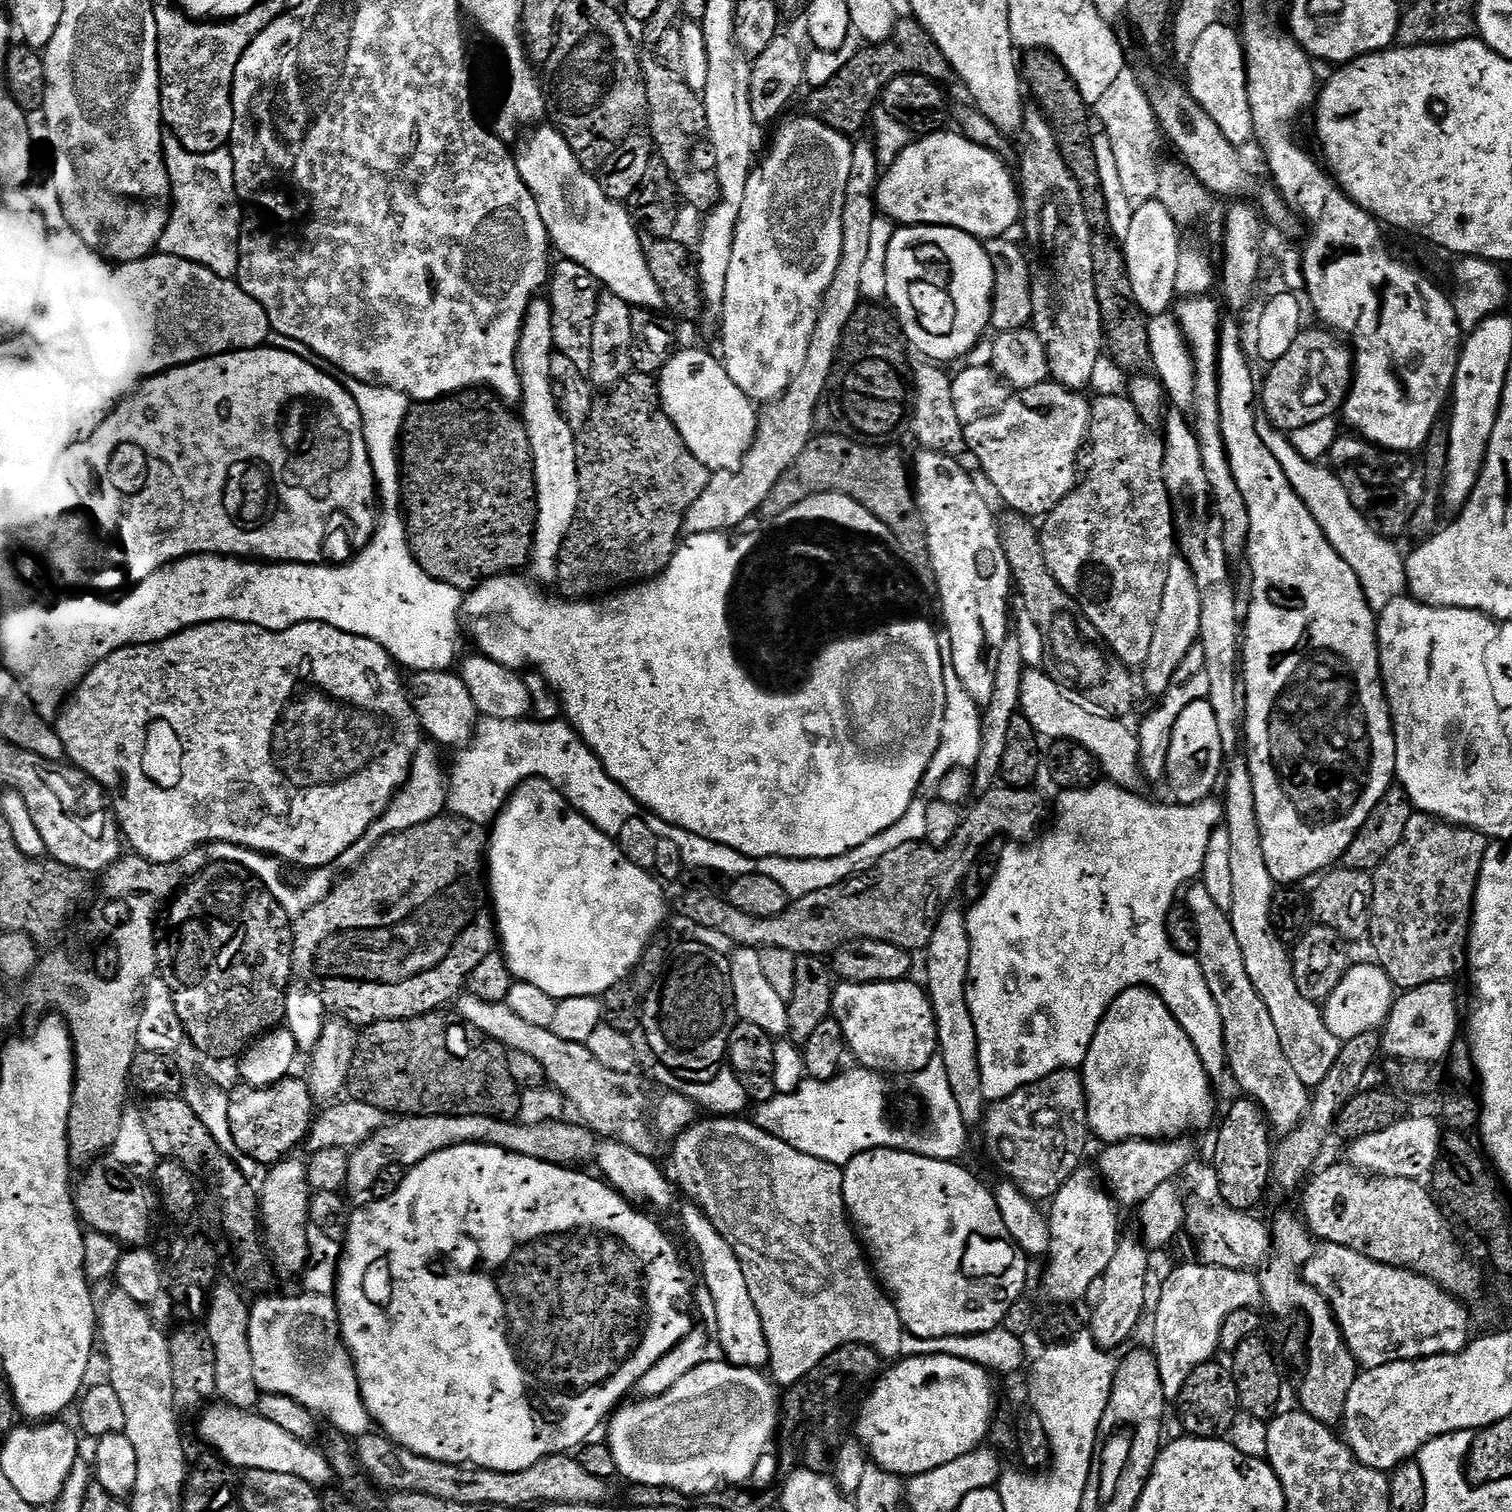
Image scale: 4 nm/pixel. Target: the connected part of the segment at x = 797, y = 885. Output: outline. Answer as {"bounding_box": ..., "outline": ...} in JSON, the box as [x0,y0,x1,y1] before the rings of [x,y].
{"bounding_box":[647,815,896,898],"outline":[[[649,815],[647,821],[650,829],[654,830],[654,834],[659,838],[669,839],[678,846],[685,869],[705,868],[708,872],[721,872],[722,875],[728,876],[727,878],[745,876],[751,872],[766,874],[766,878],[774,878],[774,882],[778,882],[778,886],[782,886],[782,890],[786,890],[786,894],[790,898],[814,894],[814,890],[826,890],[830,886],[838,886],[843,880],[849,880],[857,872],[864,871],[870,863],[870,858],[875,858],[882,854],[890,854],[890,850],[894,850],[892,844],[896,844],[896,827],[890,826],[890,830],[870,838],[870,842],[862,842],[862,846],[858,846],[838,858],[787,860],[786,858],[775,856],[774,858],[762,858],[755,861],[752,857],[742,854],[738,850],[730,850],[730,846],[722,846],[718,842],[710,842],[698,834],[690,834],[690,830],[676,828],[657,816]]]}

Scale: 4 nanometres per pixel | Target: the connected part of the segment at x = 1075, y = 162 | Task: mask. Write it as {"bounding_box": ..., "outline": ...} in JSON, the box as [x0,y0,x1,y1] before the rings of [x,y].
{"bounding_box":[1022,54,1109,233],"outline":[[[1032,54],[1028,61],[1022,64],[1022,80],[1025,85],[1032,87],[1036,95],[1035,103],[1039,105],[1052,128],[1056,131],[1056,140],[1060,143],[1066,164],[1070,166],[1070,174],[1078,182],[1082,190],[1084,203],[1084,217],[1088,219],[1089,229],[1093,233],[1109,231],[1108,203],[1102,194],[1102,178],[1098,170],[1098,158],[1094,154],[1094,146],[1090,135],[1088,136],[1088,116],[1090,120],[1089,105],[1084,103],[1082,94],[1078,94],[1078,86],[1066,74],[1066,70],[1047,54]]]}

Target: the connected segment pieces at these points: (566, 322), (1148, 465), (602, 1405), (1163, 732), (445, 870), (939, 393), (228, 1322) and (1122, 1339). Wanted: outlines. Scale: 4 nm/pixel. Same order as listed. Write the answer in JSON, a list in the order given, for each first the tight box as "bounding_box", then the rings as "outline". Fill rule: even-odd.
[{"bounding_box":[550,259,602,374],"outline":[[[557,259],[550,272],[550,303],[554,322],[555,351],[566,355],[585,374],[592,370],[592,343],[594,342],[594,310],[598,310],[598,298],[602,285],[586,266],[578,266],[573,260]]]},{"bounding_box":[1039,394,1178,670],"outline":[[[1120,394],[1120,396],[1100,396],[1097,400],[1091,401],[1092,406],[1092,426],[1090,429],[1090,448],[1092,444],[1092,469],[1088,472],[1088,481],[1081,483],[1074,491],[1064,499],[1053,512],[1049,512],[1047,516],[1043,517],[1042,527],[1039,529],[1040,541],[1042,542],[1042,550],[1046,554],[1046,566],[1050,566],[1050,574],[1054,574],[1054,578],[1058,582],[1058,586],[1062,586],[1062,590],[1066,590],[1066,594],[1070,594],[1075,600],[1080,601],[1080,609],[1084,611],[1084,616],[1094,626],[1094,630],[1098,630],[1100,639],[1104,641],[1109,652],[1112,653],[1116,659],[1121,660],[1124,665],[1130,670],[1143,669],[1146,662],[1146,654],[1150,654],[1150,642],[1154,639],[1154,626],[1158,622],[1158,610],[1162,610],[1162,594],[1166,591],[1166,574],[1168,573],[1168,567],[1172,561],[1172,557],[1177,555],[1178,552],[1178,537],[1176,534],[1176,526],[1172,519],[1172,499],[1168,497],[1168,491],[1166,490],[1166,482],[1164,481],[1164,441],[1150,426],[1146,426],[1146,422],[1142,422],[1142,418],[1138,418],[1138,410],[1134,410],[1134,406],[1128,400],[1127,395]],[[1120,462],[1120,490],[1116,490],[1116,464]]]},{"bounding_box":[334,1144,694,1472],"outline":[[[463,1144],[462,1146],[450,1146],[438,1154],[430,1154],[430,1158],[423,1160],[421,1164],[407,1169],[404,1174],[402,1186],[394,1190],[381,1200],[373,1199],[372,1204],[360,1208],[351,1213],[348,1222],[348,1236],[342,1245],[340,1257],[340,1274],[336,1277],[336,1290],[334,1299],[336,1307],[340,1309],[340,1333],[344,1335],[344,1344],[348,1353],[352,1355],[352,1361],[356,1367],[356,1377],[360,1383],[360,1393],[364,1399],[364,1405],[373,1421],[378,1425],[379,1431],[390,1437],[398,1446],[406,1450],[414,1450],[414,1454],[422,1454],[422,1458],[434,1458],[438,1462],[447,1464],[466,1464],[473,1468],[485,1468],[486,1470],[498,1470],[499,1472],[517,1472],[534,1466],[547,1456],[559,1456],[571,1453],[579,1449],[589,1439],[587,1437],[596,1427],[603,1425],[616,1411],[618,1405],[625,1399],[624,1395],[635,1389],[636,1383],[650,1371],[667,1352],[674,1350],[678,1342],[685,1340],[694,1327],[692,1321],[692,1288],[684,1277],[684,1264],[676,1253],[674,1245],[668,1241],[668,1236],[648,1216],[643,1216],[629,1201],[625,1200],[615,1188],[609,1186],[603,1179],[595,1180],[587,1176],[584,1170],[577,1170],[572,1166],[547,1164],[544,1160],[535,1160],[519,1156],[513,1152],[507,1152],[501,1148],[495,1148],[489,1144]]]},{"bounding_box":[1138,643,1210,780],"outline":[[[1200,643],[1194,645],[1190,654],[1182,658],[1182,666],[1174,670],[1174,678],[1170,678],[1170,686],[1159,697],[1156,709],[1141,722],[1138,727],[1138,739],[1140,741],[1140,771],[1143,779],[1160,780],[1165,779],[1168,770],[1168,750],[1170,738],[1174,734],[1174,722],[1178,722],[1182,710],[1190,706],[1190,702],[1207,700],[1210,694],[1210,674],[1206,674],[1206,654],[1202,652]]]},{"bounding_box":[294,814,498,1026],"outline":[[[441,814],[410,830],[381,840],[371,855],[353,871],[357,871],[353,876],[346,877],[336,889],[333,887],[327,895],[316,901],[314,907],[303,913],[305,916],[300,921],[298,919],[295,921],[294,964],[299,971],[301,968],[312,979],[311,991],[323,1000],[331,1011],[333,1008],[334,1011],[341,1012],[336,1014],[352,1026],[367,1026],[387,1020],[409,1020],[415,1016],[435,1013],[443,1009],[440,1008],[443,1004],[451,1005],[465,991],[470,974],[474,974],[474,966],[478,966],[482,958],[489,956],[498,944],[498,929],[490,899],[490,884],[486,879],[486,853],[489,839],[490,832],[485,825],[470,822],[461,816]]]},{"bounding_box":[910,358,980,472],"outline":[[[924,358],[911,361],[911,377],[914,379],[914,395],[910,400],[910,425],[921,449],[929,452],[940,452],[943,456],[955,456],[956,461],[968,472],[980,471],[980,463],[973,452],[968,451],[968,443],[964,437],[965,424],[958,420],[954,410],[951,375],[943,372],[941,365],[929,362]]]},{"bounding_box":[206,1282,262,1410],"outline":[[[220,1282],[211,1289],[206,1331],[210,1342],[214,1342],[214,1366],[218,1366],[217,1397],[233,1408],[252,1410],[259,1405],[262,1393],[254,1378],[254,1354],[250,1354],[250,1304],[240,1297],[241,1289],[237,1288]]]},{"bounding_box":[1090,1239,1150,1354],"outline":[[[1121,1239],[1117,1249],[1114,1250],[1114,1258],[1110,1258],[1110,1266],[1106,1266],[1103,1276],[1100,1277],[1102,1299],[1099,1300],[1098,1306],[1090,1309],[1090,1315],[1092,1315],[1090,1331],[1094,1342],[1109,1354],[1115,1353],[1115,1348],[1122,1347],[1135,1334],[1136,1327],[1144,1316],[1144,1303],[1148,1300],[1148,1256],[1150,1256],[1149,1251],[1139,1239]]]}]

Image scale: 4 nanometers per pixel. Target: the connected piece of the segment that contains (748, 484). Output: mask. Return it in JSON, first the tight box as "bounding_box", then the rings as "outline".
{"bounding_box":[684,139,882,536],"outline":[[[871,139],[859,140],[852,146],[850,182],[846,184],[846,206],[842,210],[842,258],[838,262],[838,274],[834,274],[834,282],[830,284],[824,305],[820,307],[818,326],[814,328],[806,362],[783,396],[771,401],[765,407],[768,409],[759,413],[756,440],[752,449],[744,455],[739,469],[709,475],[706,490],[698,494],[698,502],[694,502],[694,506],[690,506],[684,515],[684,532],[688,536],[727,533],[728,528],[736,528],[743,520],[755,517],[770,490],[774,490],[777,482],[788,473],[788,468],[800,457],[808,441],[813,439],[815,408],[825,399],[846,326],[862,304],[862,274],[866,258],[869,257],[870,234],[878,215],[876,187],[880,185],[882,169],[876,157],[876,145]]]}

